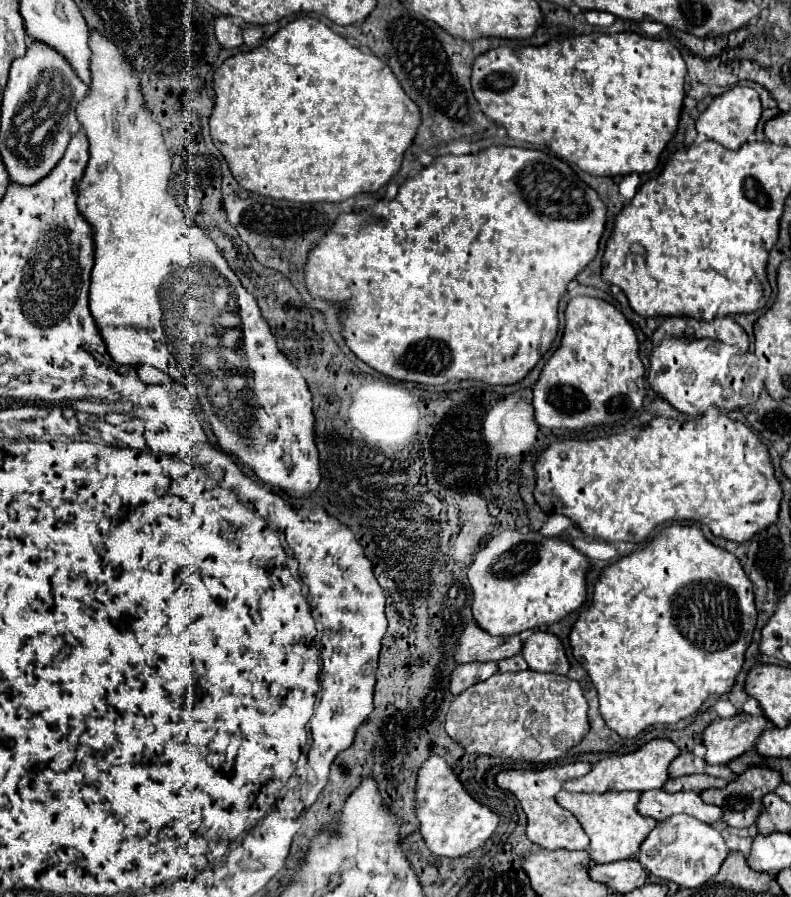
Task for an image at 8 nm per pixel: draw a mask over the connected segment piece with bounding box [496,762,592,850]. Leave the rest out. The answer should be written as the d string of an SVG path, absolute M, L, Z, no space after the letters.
M572 762L564 766L554 766L554 768L544 768L544 770L502 770L496 776L496 786L502 790L510 790L522 810L526 812L528 826L526 826L526 836L530 842L546 848L546 850L588 850L588 836L580 828L580 822L574 820L570 812L560 808L554 800L554 794L562 790L562 784L570 778L580 778L590 772L588 762Z

